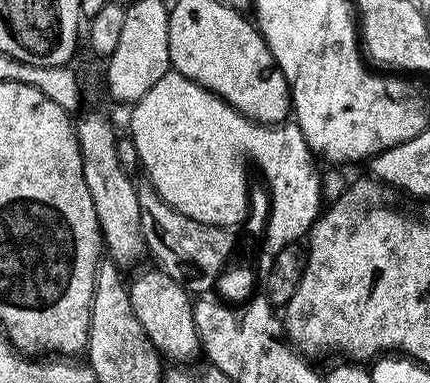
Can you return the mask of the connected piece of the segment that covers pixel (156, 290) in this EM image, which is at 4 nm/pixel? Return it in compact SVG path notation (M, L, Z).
M161 267L146 269L143 273L138 273L134 278L129 278L128 286L130 290L130 299L132 310L135 312L140 324L147 332L149 339L158 349L163 358L169 359L174 363L190 363L195 360L194 356L199 356L200 346L198 344L198 332L194 322L194 301L192 297L186 294L187 286L165 272Z

